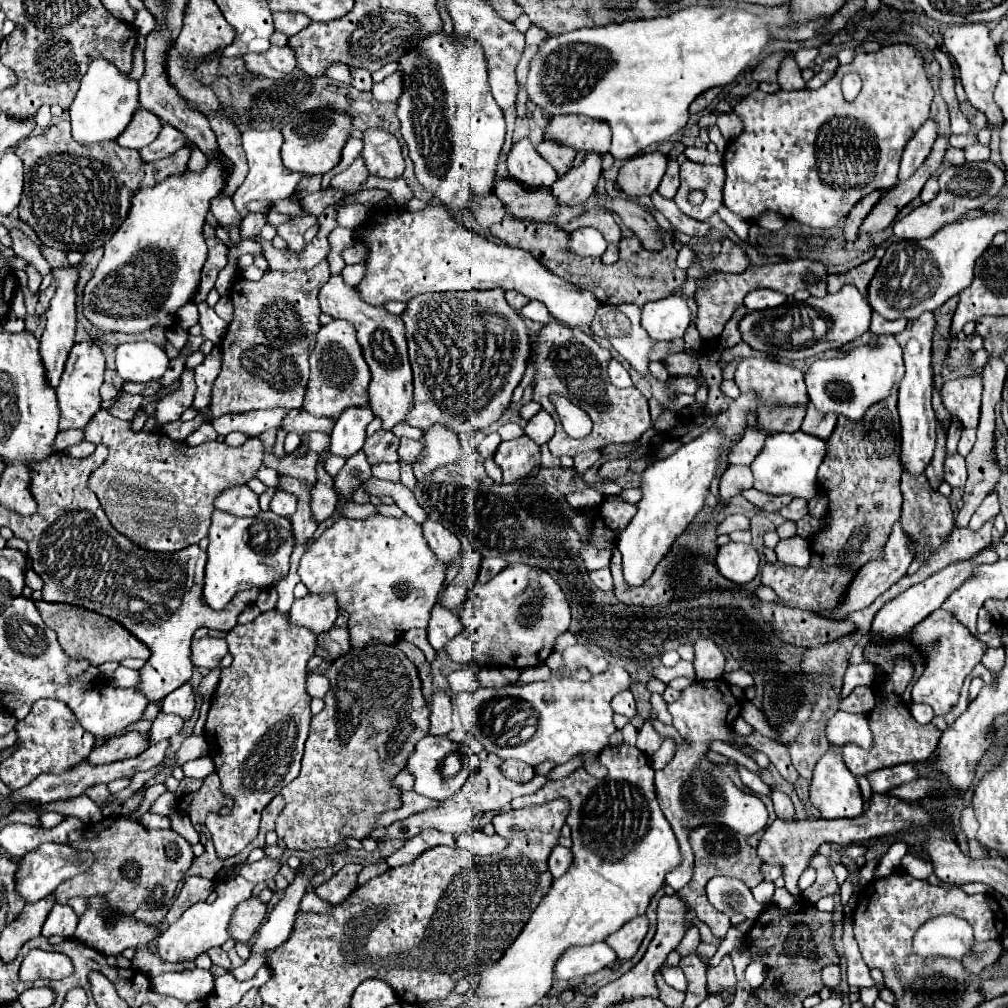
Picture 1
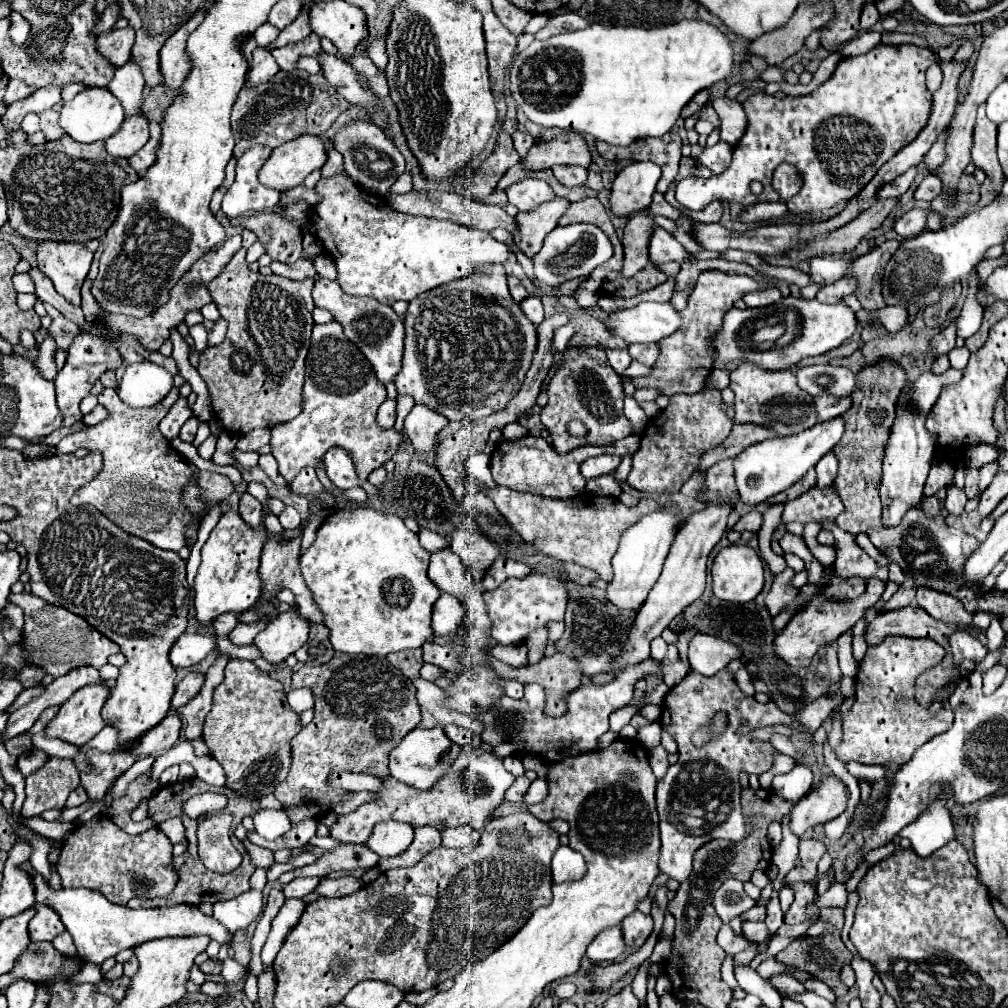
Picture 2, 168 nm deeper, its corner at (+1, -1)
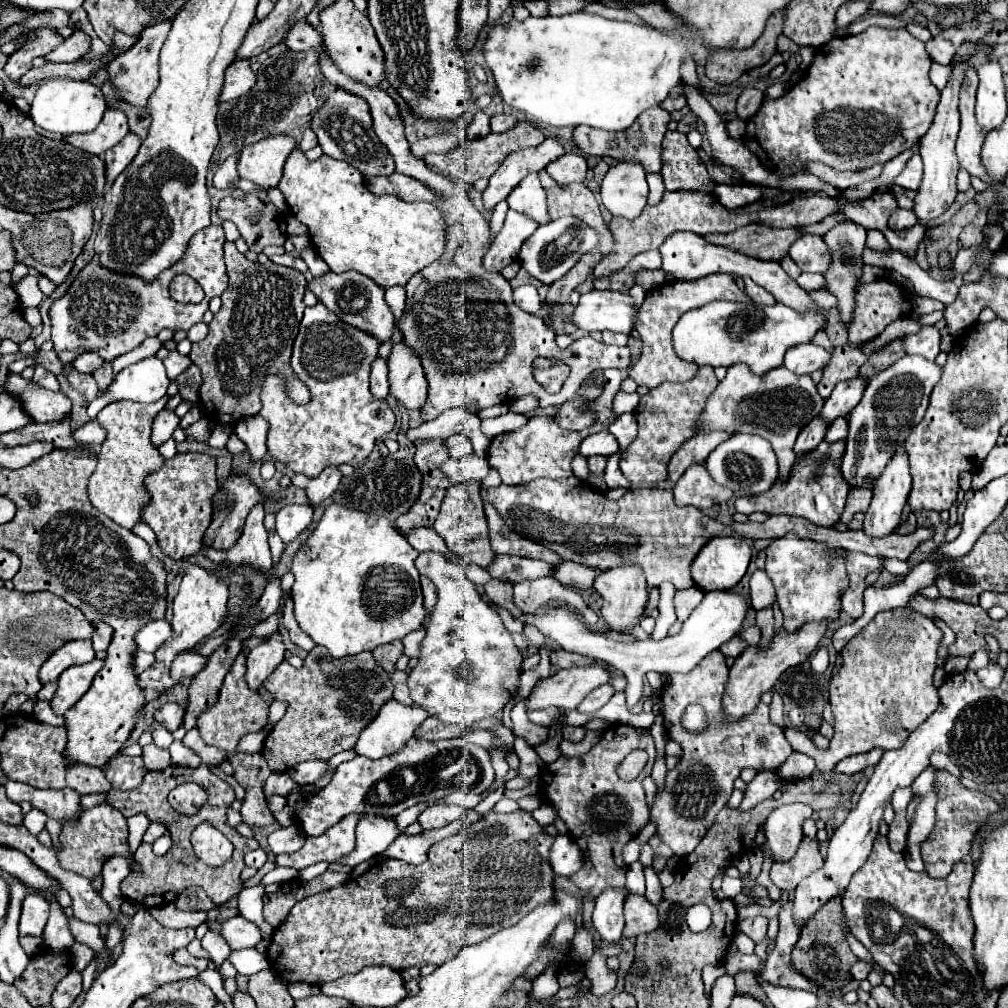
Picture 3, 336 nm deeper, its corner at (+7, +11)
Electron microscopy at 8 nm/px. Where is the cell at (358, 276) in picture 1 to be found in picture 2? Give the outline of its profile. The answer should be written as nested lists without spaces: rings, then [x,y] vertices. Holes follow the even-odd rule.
[[[318,254],[314,258],[314,268],[318,272],[320,278],[330,278],[330,280],[336,280],[336,266],[334,266],[334,260],[326,254]]]

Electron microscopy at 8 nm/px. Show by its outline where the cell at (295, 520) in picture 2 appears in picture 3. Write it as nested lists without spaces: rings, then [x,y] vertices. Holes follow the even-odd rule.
[[[288,504],[282,506],[276,514],[276,532],[288,544],[294,540],[308,524],[312,522],[312,508],[310,506],[298,506],[298,504]]]

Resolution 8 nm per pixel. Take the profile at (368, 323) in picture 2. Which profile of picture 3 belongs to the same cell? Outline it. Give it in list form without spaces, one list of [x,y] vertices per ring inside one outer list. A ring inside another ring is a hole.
[[[326,272],[326,276],[314,276],[312,282],[308,282],[308,290],[312,290],[330,312],[334,312],[342,322],[374,336],[380,344],[388,342],[394,332],[394,316],[384,300],[384,290],[374,284],[370,278],[358,274],[358,272],[344,272],[334,274]]]

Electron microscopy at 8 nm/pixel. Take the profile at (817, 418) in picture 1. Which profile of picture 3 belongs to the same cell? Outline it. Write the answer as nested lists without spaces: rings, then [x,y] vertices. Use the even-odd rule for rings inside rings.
[[[844,344],[844,346],[836,346],[830,364],[824,368],[822,380],[818,384],[818,394],[826,400],[834,386],[838,382],[846,382],[858,376],[858,368],[866,362],[866,356],[862,354],[860,348]]]

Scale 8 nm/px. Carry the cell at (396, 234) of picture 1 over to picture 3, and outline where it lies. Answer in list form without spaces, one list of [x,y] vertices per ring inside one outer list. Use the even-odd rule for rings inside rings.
[[[294,150],[286,160],[278,188],[286,196],[294,216],[308,226],[310,240],[320,258],[336,274],[354,270],[382,288],[404,286],[446,250],[448,226],[434,204],[374,196],[366,190],[362,174],[344,160],[322,154],[310,162],[302,150]]]

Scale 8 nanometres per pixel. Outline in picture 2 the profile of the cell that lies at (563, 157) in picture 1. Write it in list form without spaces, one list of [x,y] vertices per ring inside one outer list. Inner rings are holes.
[[[560,166],[560,168],[552,168],[552,172],[558,178],[558,182],[566,188],[584,186],[588,180],[588,170],[580,166]]]

